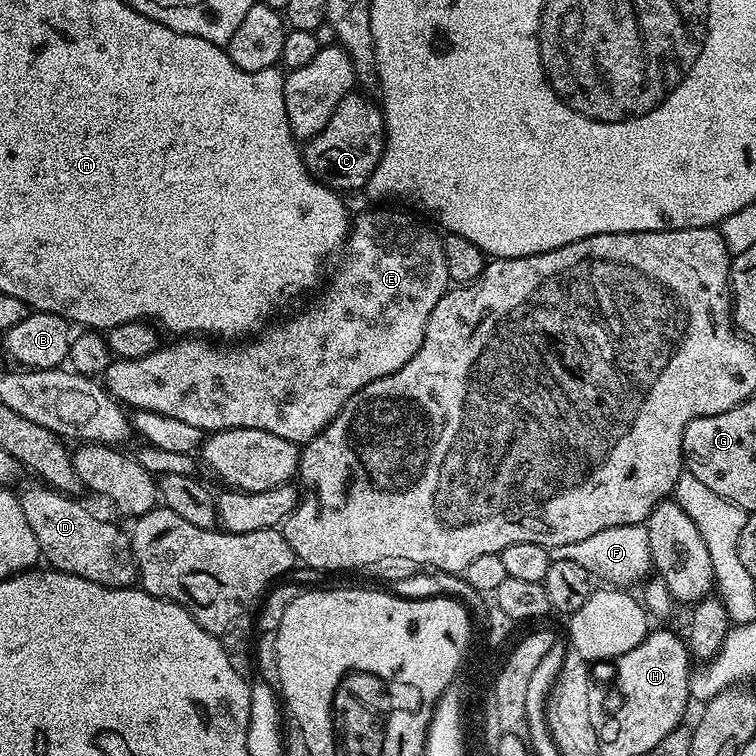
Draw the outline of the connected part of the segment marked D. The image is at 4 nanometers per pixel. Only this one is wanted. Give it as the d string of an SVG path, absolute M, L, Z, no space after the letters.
M40 486L21 491L18 499L43 559L48 559L52 563L49 565L57 572L68 572L71 576L81 576L95 584L106 584L110 588L129 587L138 576L129 533L99 520L78 501L56 492L60 490Z

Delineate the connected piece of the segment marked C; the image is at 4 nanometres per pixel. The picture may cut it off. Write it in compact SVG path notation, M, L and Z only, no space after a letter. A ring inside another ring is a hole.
M356 95L344 96L330 122L326 122L324 129L303 145L304 164L309 174L321 180L324 183L321 185L341 193L351 188L363 189L372 177L372 171L380 165L380 156L384 153L386 129L383 111L377 105L375 108L366 97Z

